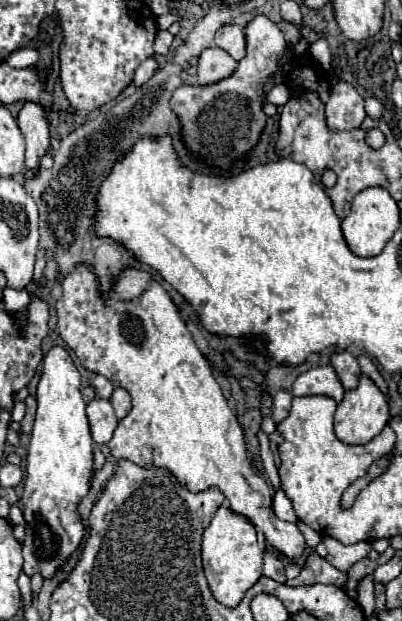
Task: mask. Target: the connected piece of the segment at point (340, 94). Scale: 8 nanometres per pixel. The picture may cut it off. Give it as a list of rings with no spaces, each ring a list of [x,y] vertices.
[[[338,81],[330,91],[330,101],[326,103],[326,123],[330,125],[330,129],[358,129],[364,117],[364,99],[350,83]]]

